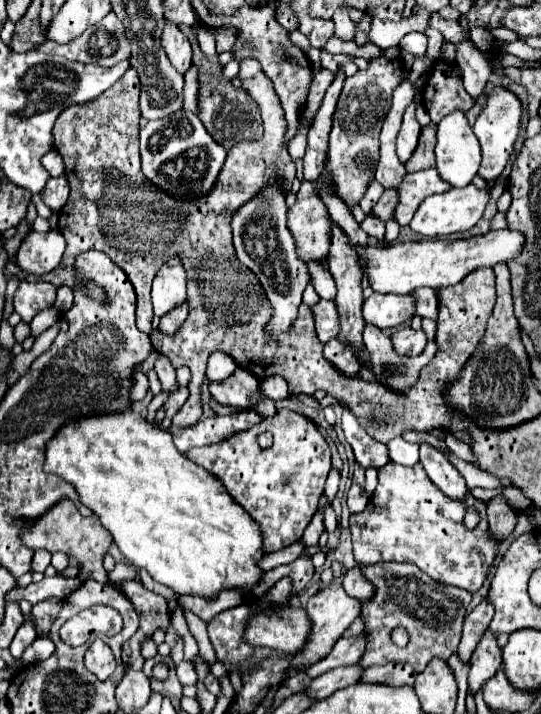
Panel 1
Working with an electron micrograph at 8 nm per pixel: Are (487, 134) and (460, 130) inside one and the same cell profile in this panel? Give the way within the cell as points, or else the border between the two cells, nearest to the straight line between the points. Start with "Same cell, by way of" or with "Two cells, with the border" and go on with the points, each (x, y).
Two cells, with the border (473, 127), (482, 153), (482, 161), (477, 174)

